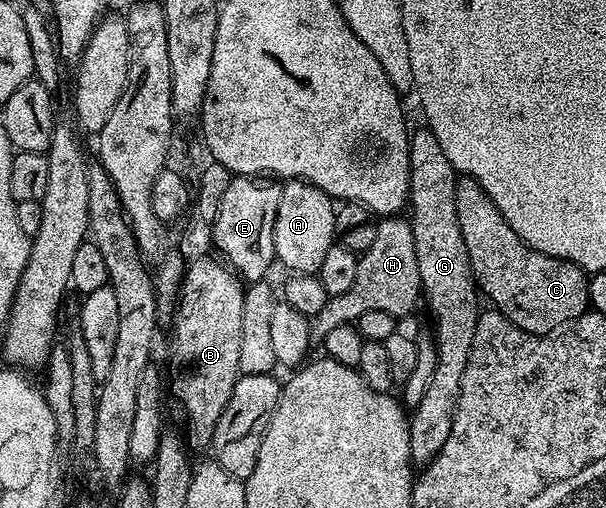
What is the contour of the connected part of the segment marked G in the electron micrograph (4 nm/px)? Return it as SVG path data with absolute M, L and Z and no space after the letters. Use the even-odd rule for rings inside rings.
M425 126L410 132L409 212L421 295L424 297L424 308L426 304L430 311L430 324L434 327L432 343L436 352L432 380L424 390L424 398L408 416L410 459L415 465L425 466L440 454L444 442L448 442L448 434L452 434L452 418L460 398L460 382L464 382L464 370L468 366L468 354L472 350L472 338L476 334L480 311L480 292L476 287L474 271L470 268L468 246L464 246L464 234L460 234L460 222L456 218L456 173L444 150L440 150L436 134Z

